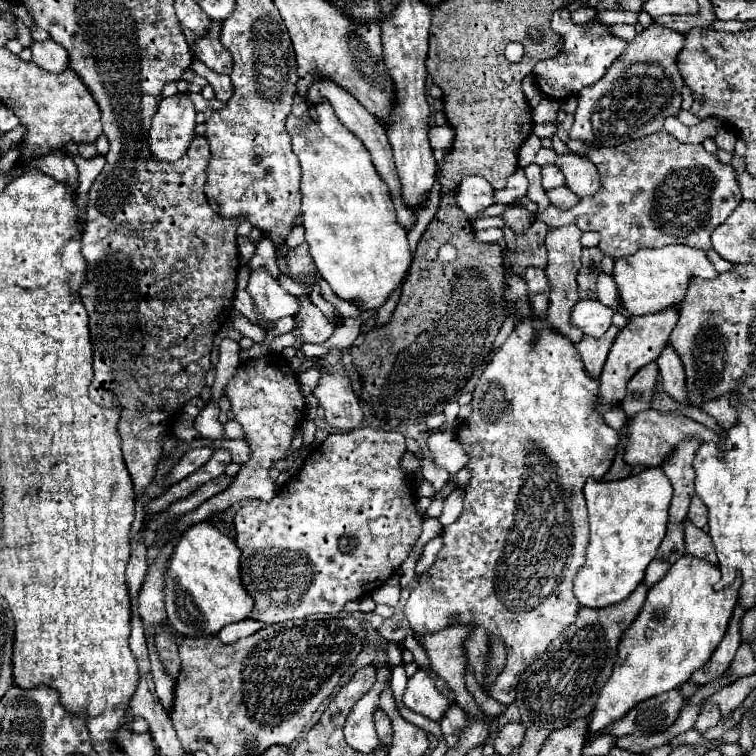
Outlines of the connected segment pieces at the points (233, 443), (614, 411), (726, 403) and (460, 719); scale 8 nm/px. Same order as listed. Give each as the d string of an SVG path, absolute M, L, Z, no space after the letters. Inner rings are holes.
M216 440L210 447L212 449L228 449L231 453L232 462L235 463L244 463L250 459L250 450L247 443L244 440Z
M614 405L614 407L610 407L610 409L604 413L604 421L606 421L612 429L620 431L620 429L624 427L624 423L626 423L626 413L622 411L620 405Z
M722 395L722 397L716 397L714 401L706 401L700 409L704 413L710 413L722 431L728 431L730 425L734 425L736 421L736 411L730 407L730 395Z
M452 703L442 721L440 721L440 727L442 727L442 733L444 733L444 739L448 743L448 747L454 747L458 743L458 737L462 733L462 729L466 727L466 711L462 711L456 703Z

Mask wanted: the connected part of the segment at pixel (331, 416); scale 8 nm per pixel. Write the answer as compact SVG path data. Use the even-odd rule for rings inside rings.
M332 349L316 363L322 367L322 377L318 381L318 387L314 389L314 395L324 409L326 423L340 431L360 427L364 413L360 407L360 399L352 393L350 383L344 377L340 349Z

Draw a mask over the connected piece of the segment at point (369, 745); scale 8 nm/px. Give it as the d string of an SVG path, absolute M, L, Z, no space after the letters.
M378 665L376 671L378 673L376 673L374 687L360 697L360 701L348 713L348 719L344 725L346 743L360 753L370 753L380 745L374 729L374 721L372 721L372 711L378 707L378 697L390 679L390 669L386 665Z

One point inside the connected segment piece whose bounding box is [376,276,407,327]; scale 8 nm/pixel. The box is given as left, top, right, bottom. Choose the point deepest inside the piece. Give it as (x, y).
(383, 315)

